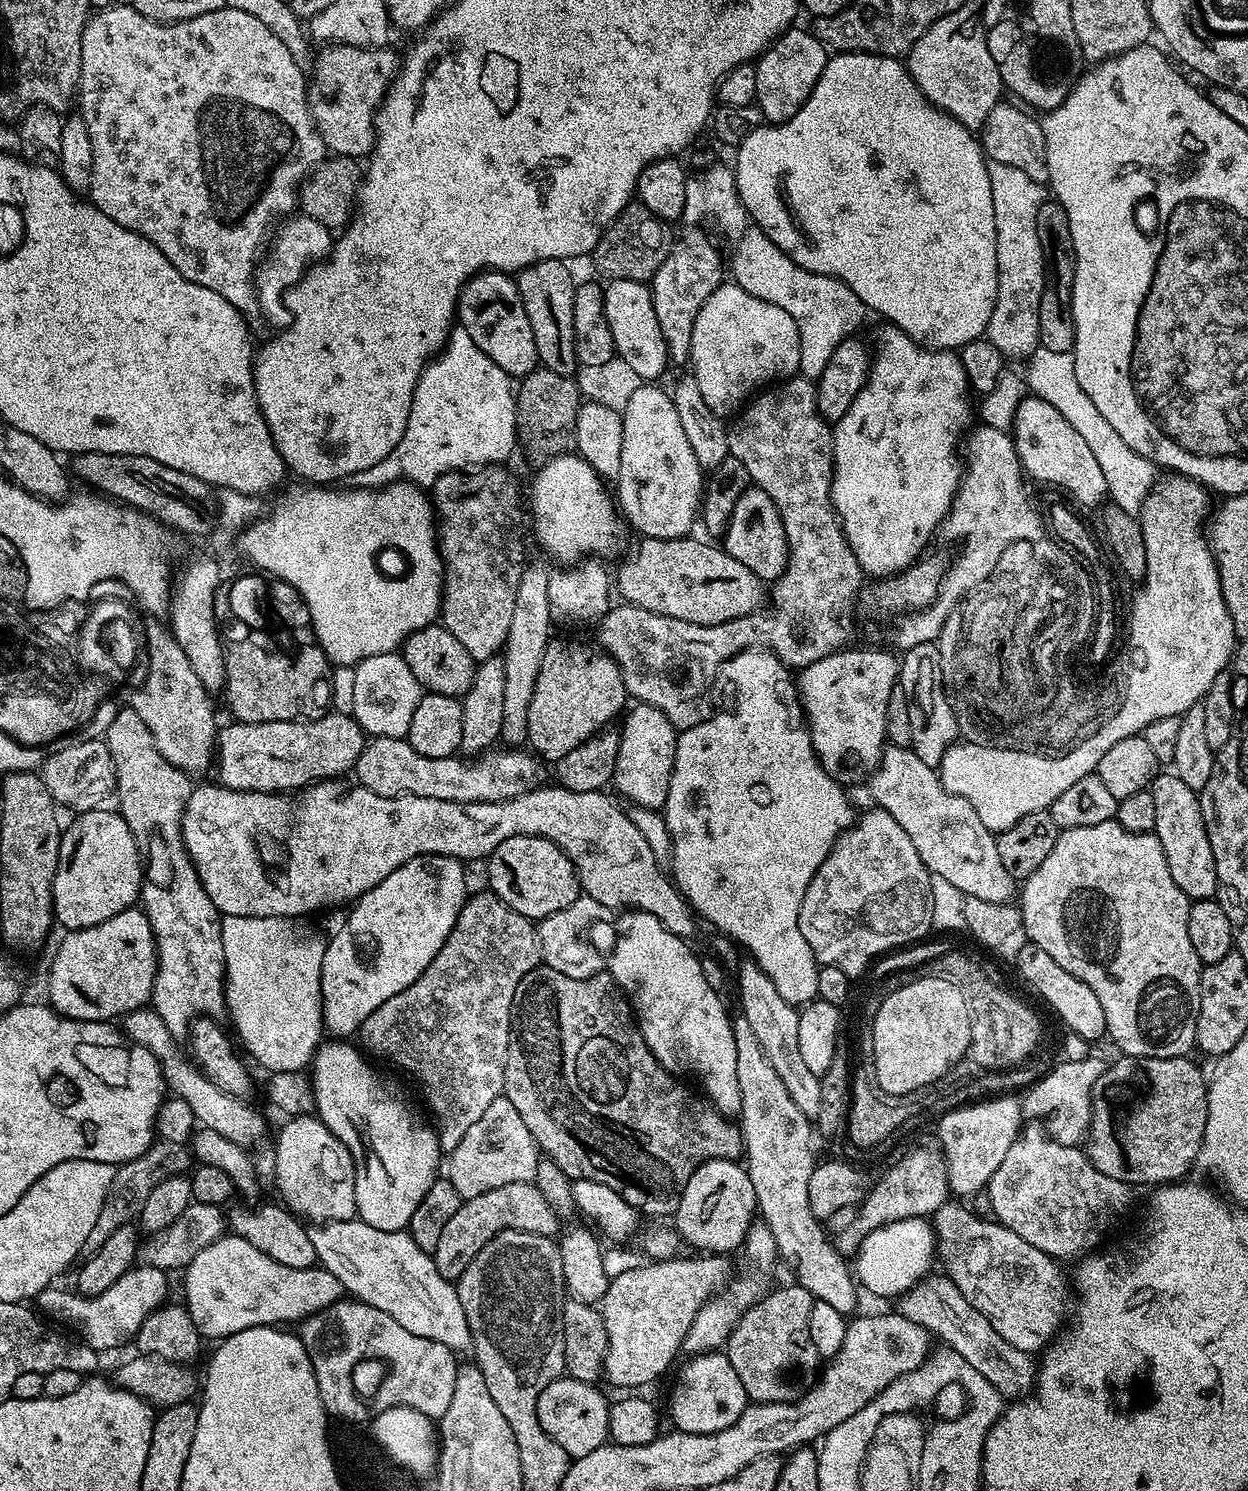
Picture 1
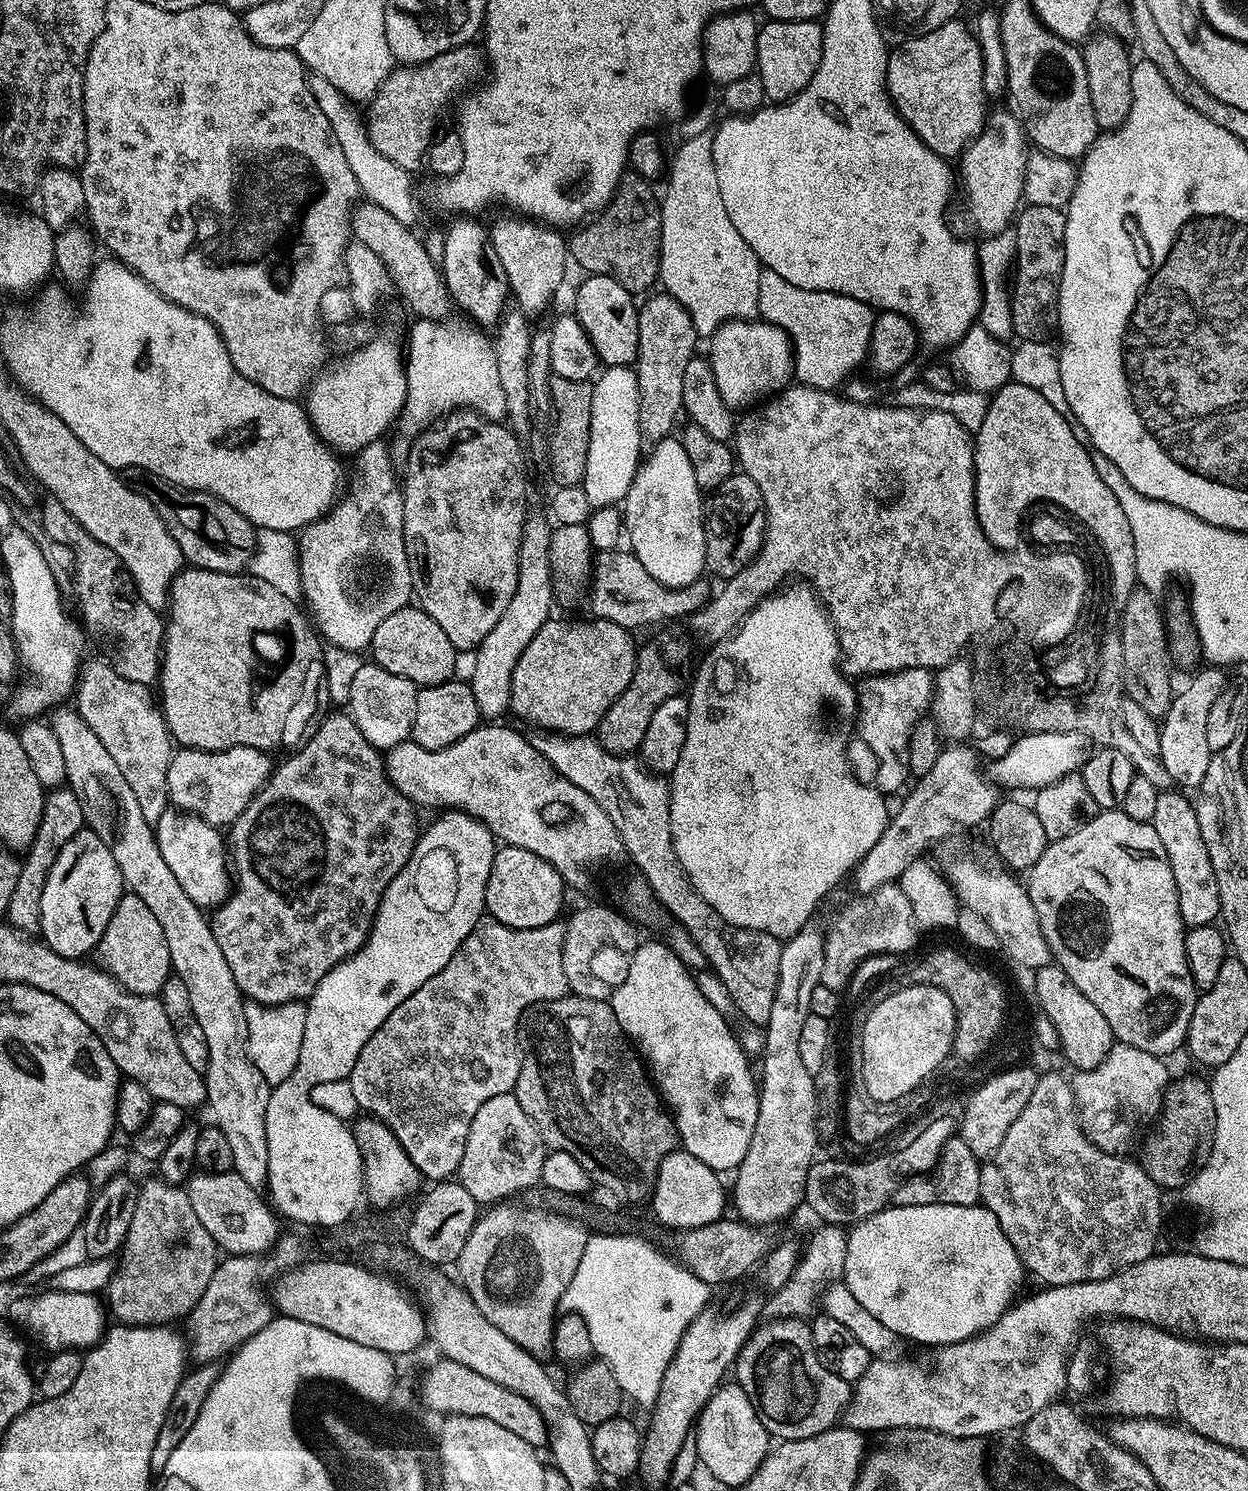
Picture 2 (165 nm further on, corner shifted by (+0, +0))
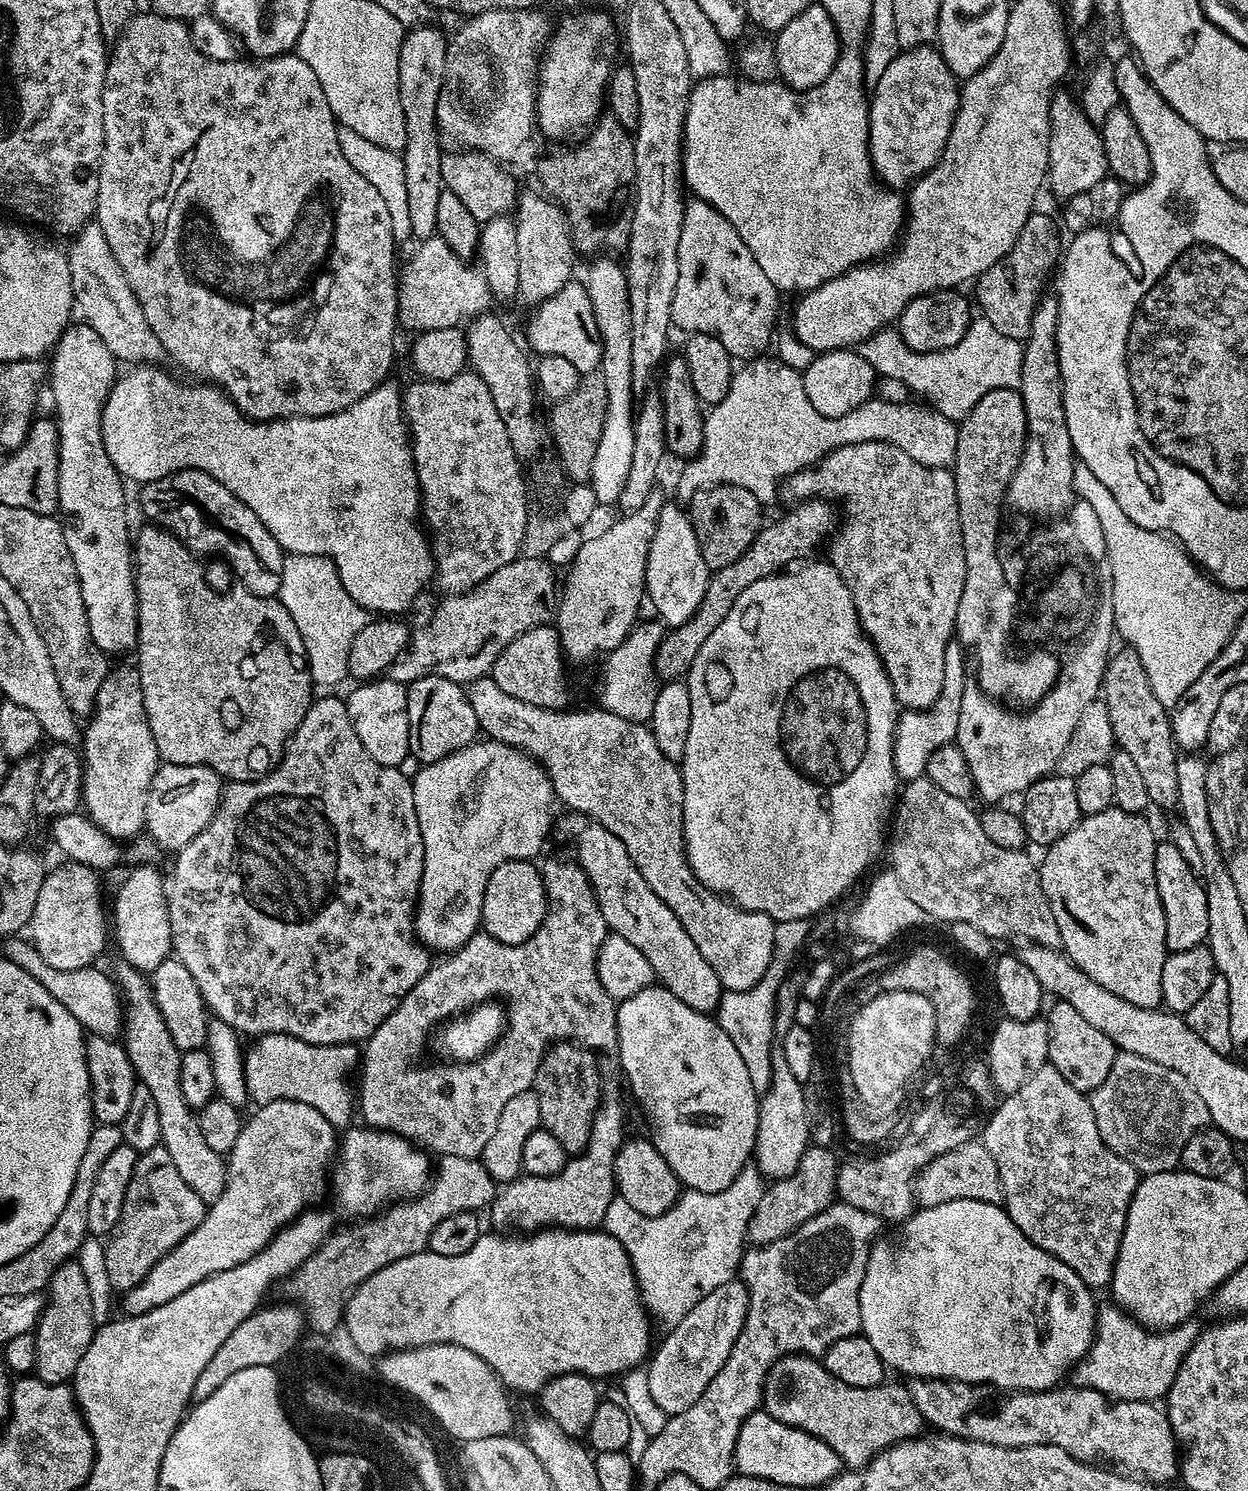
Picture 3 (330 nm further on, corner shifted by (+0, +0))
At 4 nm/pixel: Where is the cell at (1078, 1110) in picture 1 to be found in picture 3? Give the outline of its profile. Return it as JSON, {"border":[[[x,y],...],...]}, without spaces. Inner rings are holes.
{"border":[[[1117,1051],[1114,1066],[1110,1066],[1110,1074],[1106,1074],[1106,1082],[1098,1086],[1090,1094],[1094,1118],[1098,1122],[1098,1130],[1110,1146],[1126,1162],[1136,1167],[1137,1173],[1171,1172],[1182,1164],[1182,1152],[1186,1142],[1198,1132],[1209,1127],[1210,1117],[1206,1102],[1198,1096],[1198,1090],[1190,1086],[1190,1082],[1178,1070],[1170,1070],[1158,1062],[1150,1062],[1150,1058],[1142,1058],[1138,1054]]]}

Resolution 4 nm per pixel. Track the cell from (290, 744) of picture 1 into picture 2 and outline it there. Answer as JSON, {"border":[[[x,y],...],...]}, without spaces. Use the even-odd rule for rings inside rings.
{"border":[[[234,746],[221,752],[207,752],[201,748],[177,747],[172,754],[170,770],[167,774],[168,799],[173,809],[194,814],[208,824],[217,826],[231,826],[246,810],[246,806],[256,796],[256,791],[261,788],[274,771],[274,760],[262,748],[250,746]]]}

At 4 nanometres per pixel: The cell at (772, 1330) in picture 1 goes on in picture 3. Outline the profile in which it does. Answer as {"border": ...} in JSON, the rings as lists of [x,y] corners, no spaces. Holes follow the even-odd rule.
{"border":[[[803,1354],[781,1356],[772,1363],[764,1379],[762,1408],[786,1426],[801,1428],[806,1434],[817,1436],[822,1442],[828,1443],[838,1454],[843,1467],[848,1470],[865,1468],[874,1457],[892,1444],[921,1435],[926,1424],[918,1412],[918,1406],[914,1404],[914,1398],[910,1398],[903,1383],[885,1382],[873,1388],[846,1386],[846,1382],[838,1382],[838,1378],[834,1378],[834,1374],[830,1374],[830,1370],[826,1370],[819,1359]]]}

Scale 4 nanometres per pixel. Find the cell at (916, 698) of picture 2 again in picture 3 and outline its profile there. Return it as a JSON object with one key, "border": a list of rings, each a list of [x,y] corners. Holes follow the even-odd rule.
{"border":[[[959,642],[949,644],[948,658],[944,661],[944,685],[938,702],[934,702],[930,708],[904,710],[899,713],[892,753],[896,774],[901,781],[907,782],[924,775],[926,762],[930,762],[930,754],[934,754],[938,746],[946,746],[955,741],[958,714],[962,711],[962,690],[966,679],[964,655],[966,655],[966,649],[963,644]]]}

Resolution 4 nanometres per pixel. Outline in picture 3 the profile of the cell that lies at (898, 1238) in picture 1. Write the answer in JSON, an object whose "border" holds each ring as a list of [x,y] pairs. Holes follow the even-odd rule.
{"border":[[[955,1200],[942,1202],[942,1206],[930,1206],[913,1211],[907,1220],[899,1225],[900,1228],[893,1236],[885,1235],[877,1239],[872,1245],[872,1253],[866,1266],[866,1278],[862,1278],[862,1290],[858,1294],[860,1307],[860,1332],[878,1350],[878,1358],[889,1369],[897,1368],[905,1372],[905,1377],[921,1380],[961,1380],[967,1384],[993,1384],[1000,1390],[1012,1392],[1026,1392],[1026,1372],[1061,1372],[1064,1377],[1069,1375],[1070,1369],[1079,1364],[1092,1348],[1096,1338],[1096,1318],[1098,1303],[1093,1289],[1078,1276],[1075,1270],[1066,1266],[1054,1254],[1046,1254],[1014,1222],[1007,1212],[998,1204],[990,1202],[974,1202],[973,1200]]]}

